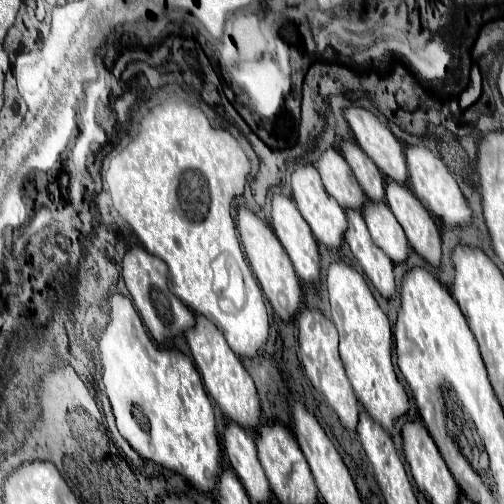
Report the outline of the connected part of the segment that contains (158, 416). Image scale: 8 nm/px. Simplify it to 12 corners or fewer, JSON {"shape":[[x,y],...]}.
{"shape":[[127,296],[99,330],[105,394],[139,456],[213,492],[221,448],[193,360]]}

